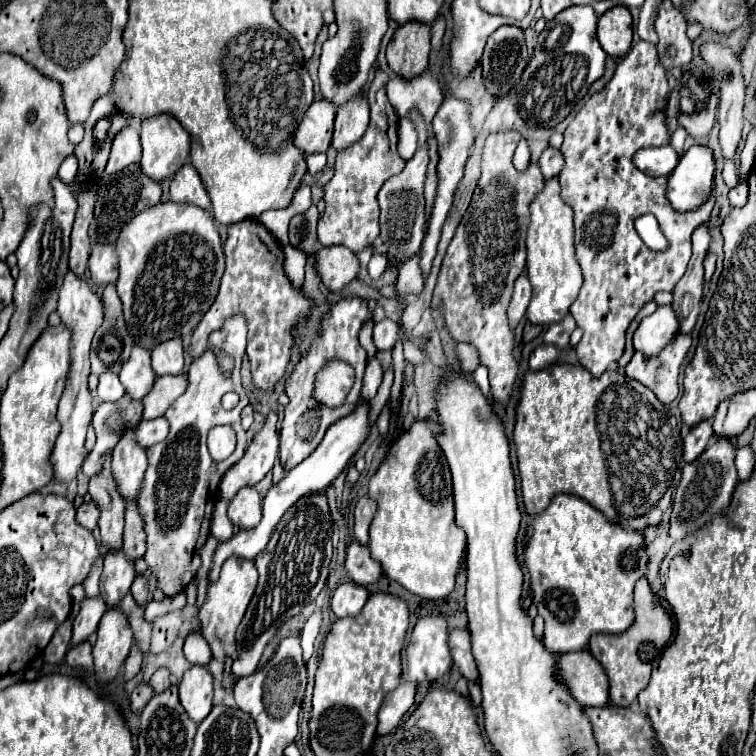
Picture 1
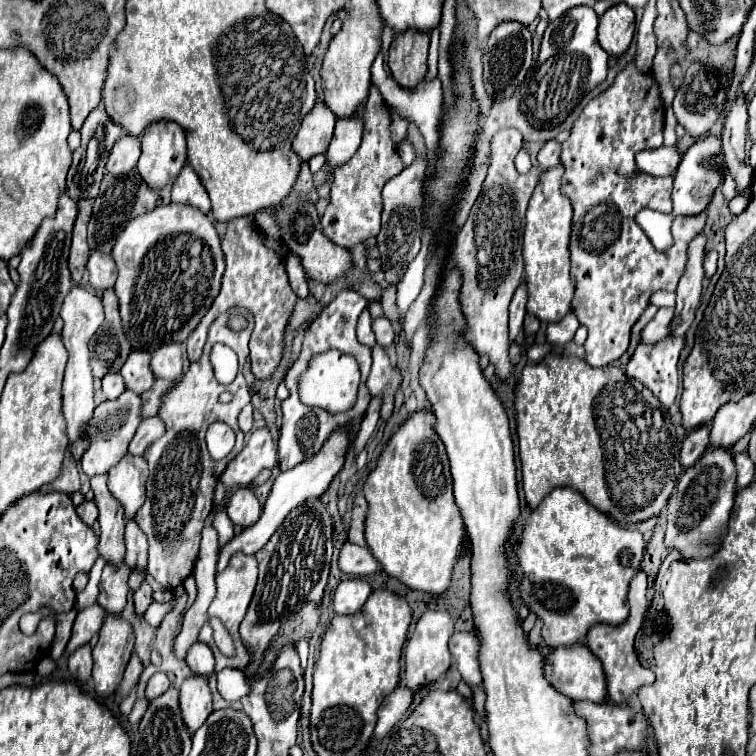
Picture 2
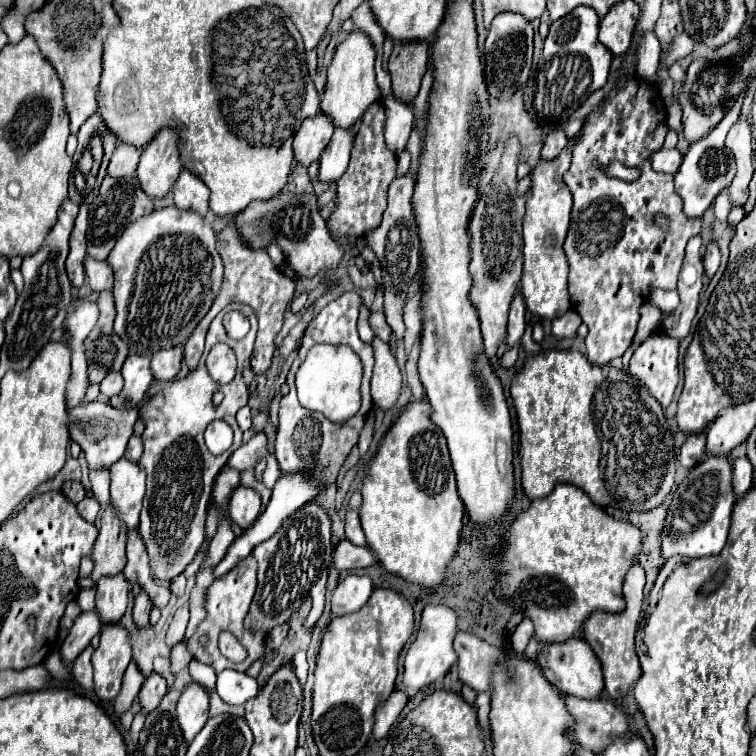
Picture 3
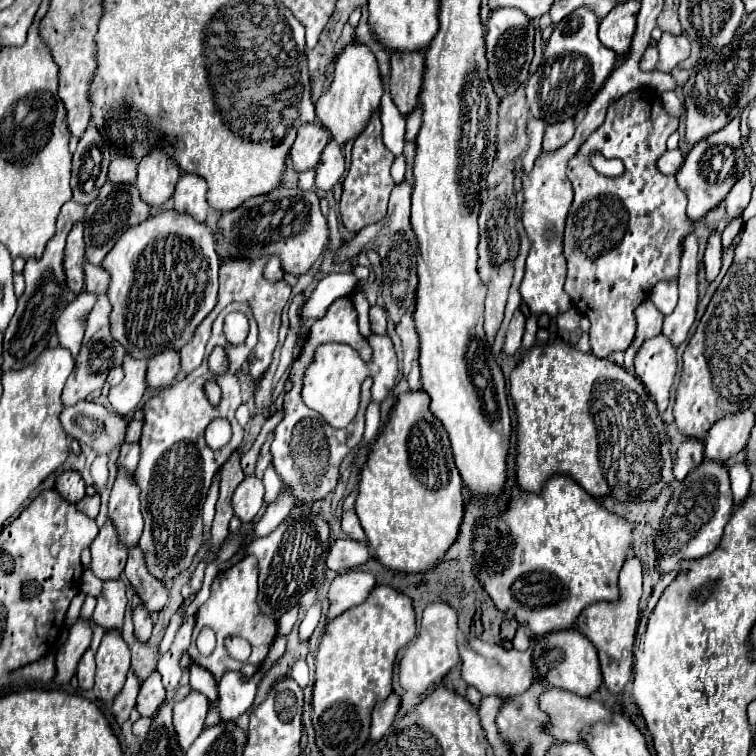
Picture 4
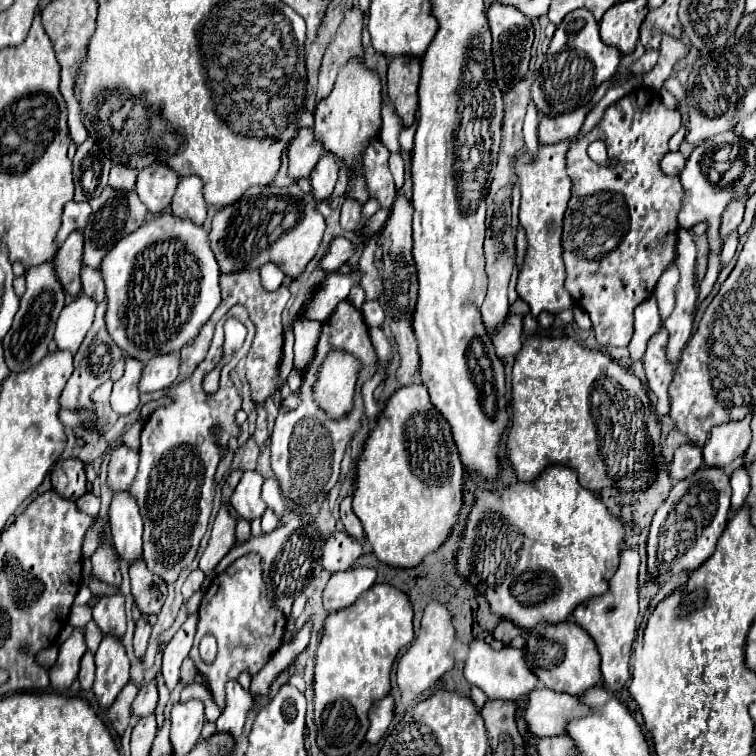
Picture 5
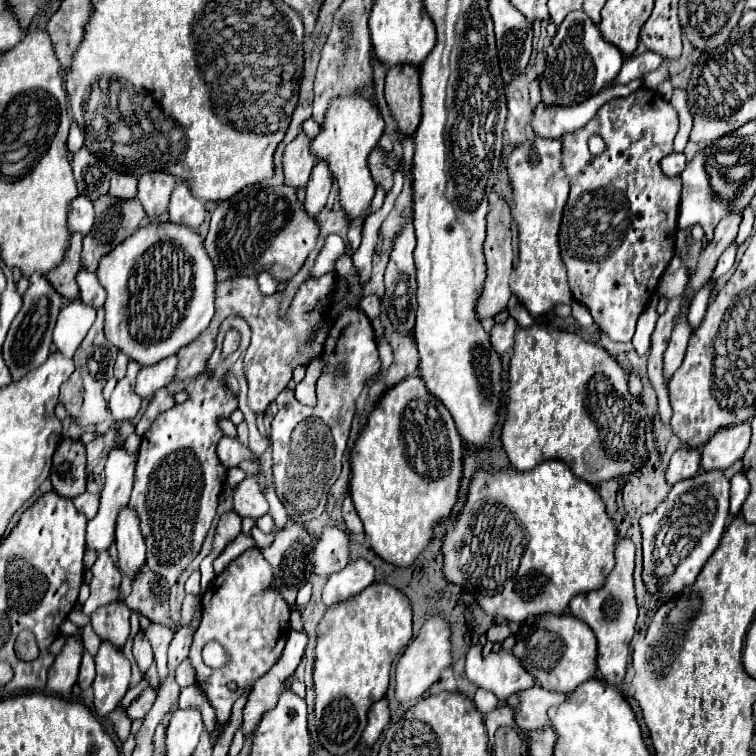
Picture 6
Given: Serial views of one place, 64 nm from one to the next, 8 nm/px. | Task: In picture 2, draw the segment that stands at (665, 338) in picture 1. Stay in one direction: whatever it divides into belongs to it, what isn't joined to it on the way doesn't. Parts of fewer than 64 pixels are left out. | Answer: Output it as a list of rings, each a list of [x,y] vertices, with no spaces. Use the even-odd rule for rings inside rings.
[[[660,308],[658,314],[652,318],[652,322],[642,330],[642,342],[656,344],[668,336],[668,324],[672,322],[674,310],[672,308]]]

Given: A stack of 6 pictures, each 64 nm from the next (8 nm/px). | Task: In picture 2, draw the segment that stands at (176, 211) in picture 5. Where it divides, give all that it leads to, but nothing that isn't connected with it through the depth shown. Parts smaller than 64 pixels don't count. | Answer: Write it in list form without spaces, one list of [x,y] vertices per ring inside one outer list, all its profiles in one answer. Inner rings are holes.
[[[186,164],[180,172],[180,176],[172,184],[172,202],[176,204],[188,204],[198,208],[200,212],[210,212],[210,198],[206,188],[202,186],[196,172]]]

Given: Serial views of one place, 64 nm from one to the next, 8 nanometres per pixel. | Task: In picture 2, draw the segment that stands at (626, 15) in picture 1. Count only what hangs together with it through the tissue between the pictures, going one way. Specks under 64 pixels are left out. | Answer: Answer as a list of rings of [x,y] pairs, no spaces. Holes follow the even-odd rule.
[[[616,4],[612,6],[602,18],[598,26],[598,40],[600,46],[610,56],[622,56],[634,36],[634,10],[628,4]]]

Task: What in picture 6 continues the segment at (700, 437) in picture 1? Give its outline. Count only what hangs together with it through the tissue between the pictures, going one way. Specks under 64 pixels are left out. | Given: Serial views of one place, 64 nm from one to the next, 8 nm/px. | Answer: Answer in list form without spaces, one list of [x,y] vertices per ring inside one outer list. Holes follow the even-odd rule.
[[[682,448],[672,454],[670,464],[666,468],[666,482],[674,486],[680,480],[692,478],[700,468],[700,452],[692,448]]]

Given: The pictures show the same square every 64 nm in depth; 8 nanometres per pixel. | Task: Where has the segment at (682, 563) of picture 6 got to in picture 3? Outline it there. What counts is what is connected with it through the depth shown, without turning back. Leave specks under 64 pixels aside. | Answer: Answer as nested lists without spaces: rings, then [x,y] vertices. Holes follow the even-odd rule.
[[[706,456],[698,466],[688,472],[688,476],[678,484],[678,488],[674,488],[662,536],[664,560],[678,554],[688,558],[720,554],[728,538],[730,514],[736,504],[736,494],[732,492],[730,466],[732,464],[726,456]]]

